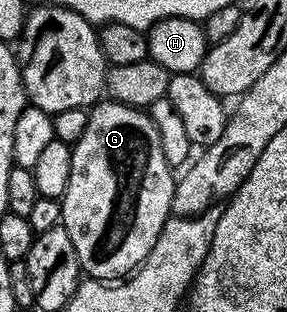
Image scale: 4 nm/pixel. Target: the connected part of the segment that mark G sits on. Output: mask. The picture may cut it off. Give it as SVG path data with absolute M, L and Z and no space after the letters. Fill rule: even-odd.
M112 101L98 102L89 111L87 129L83 129L83 137L72 144L72 149L71 181L67 181L65 194L60 198L61 226L67 229L67 237L71 237L71 245L75 245L75 257L79 257L81 270L87 273L88 278L120 280L138 270L148 259L165 223L173 215L173 198L177 188L175 168L167 165L167 157L163 157L159 131L148 110Z

